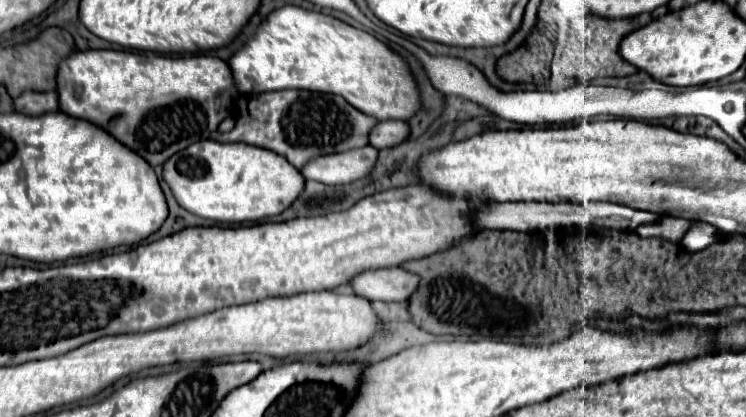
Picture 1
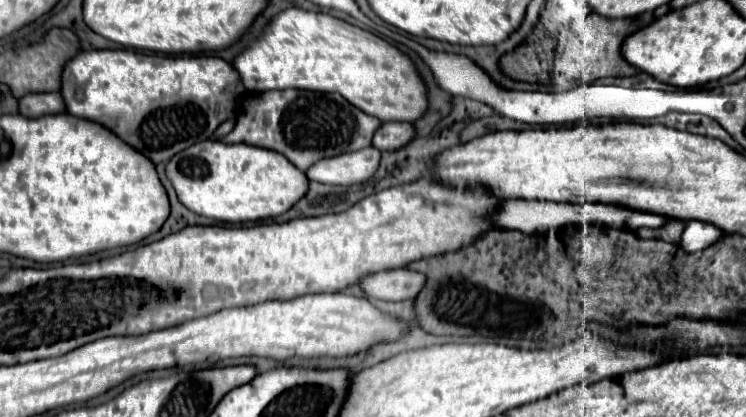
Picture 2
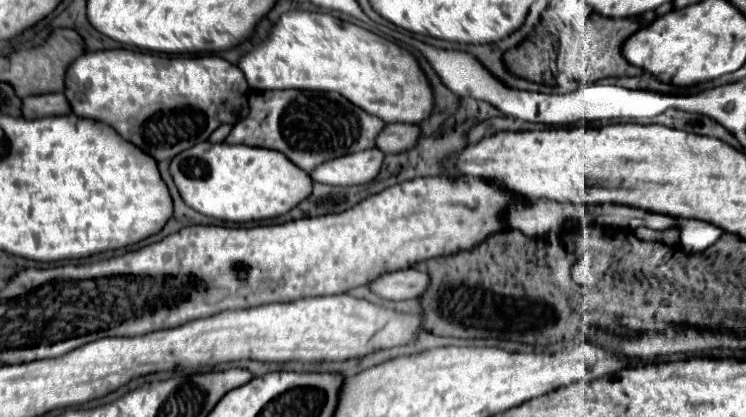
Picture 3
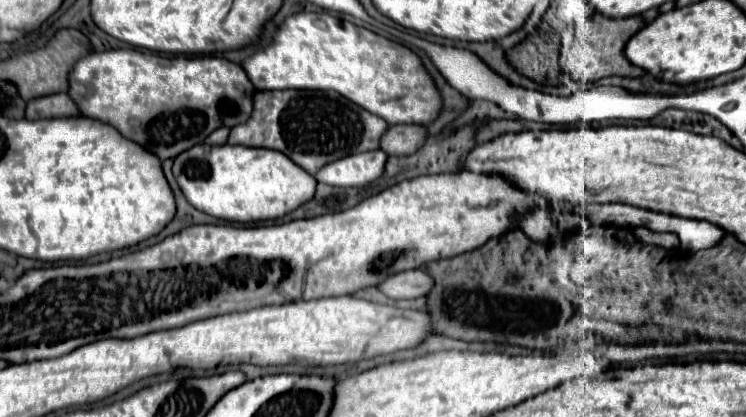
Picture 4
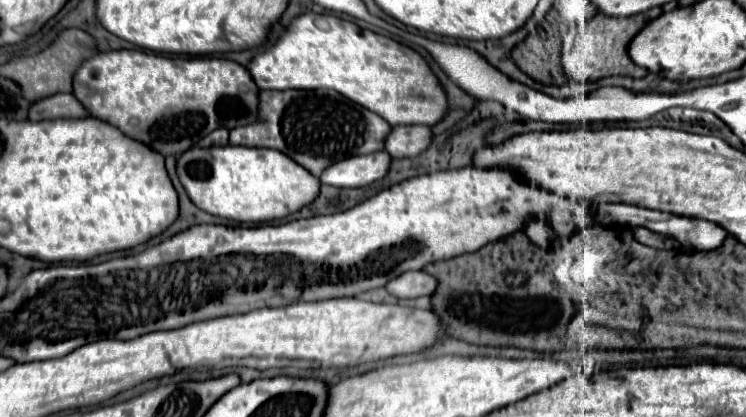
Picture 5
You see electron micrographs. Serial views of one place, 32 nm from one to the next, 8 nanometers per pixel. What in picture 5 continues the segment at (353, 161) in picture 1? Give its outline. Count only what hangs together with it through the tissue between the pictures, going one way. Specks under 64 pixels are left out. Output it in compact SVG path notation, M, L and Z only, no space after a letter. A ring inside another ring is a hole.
M388 152L354 156L326 168L320 176L320 182L338 188L364 188L376 180L382 180L388 174L390 162L392 156L388 156Z

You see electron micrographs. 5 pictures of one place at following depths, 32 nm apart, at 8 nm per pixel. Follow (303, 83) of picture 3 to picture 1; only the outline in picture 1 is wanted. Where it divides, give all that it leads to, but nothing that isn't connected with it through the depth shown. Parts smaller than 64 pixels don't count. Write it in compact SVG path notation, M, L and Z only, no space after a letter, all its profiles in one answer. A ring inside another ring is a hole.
M298 6L272 12L228 64L242 92L300 88L338 94L378 120L410 120L422 106L416 78L400 54L364 30Z

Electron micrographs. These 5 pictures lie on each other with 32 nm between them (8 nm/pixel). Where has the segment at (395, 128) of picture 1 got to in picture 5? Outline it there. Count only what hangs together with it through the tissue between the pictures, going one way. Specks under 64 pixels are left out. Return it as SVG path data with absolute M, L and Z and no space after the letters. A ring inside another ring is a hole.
M396 126L386 138L386 152L392 158L418 156L432 144L432 128L428 126Z

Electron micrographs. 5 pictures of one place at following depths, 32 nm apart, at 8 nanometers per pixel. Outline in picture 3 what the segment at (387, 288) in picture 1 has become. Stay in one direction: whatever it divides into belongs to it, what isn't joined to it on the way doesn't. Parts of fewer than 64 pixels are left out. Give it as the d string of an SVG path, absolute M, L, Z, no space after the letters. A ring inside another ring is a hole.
M416 268L410 270L398 270L380 276L370 284L370 288L388 300L408 300L408 298L420 298L424 294L424 288L428 288L428 274L420 272Z

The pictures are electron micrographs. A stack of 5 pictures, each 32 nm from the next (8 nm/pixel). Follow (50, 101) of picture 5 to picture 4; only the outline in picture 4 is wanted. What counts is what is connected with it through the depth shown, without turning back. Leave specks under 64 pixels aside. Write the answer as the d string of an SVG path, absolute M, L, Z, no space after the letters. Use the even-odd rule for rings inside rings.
M52 94L42 96L28 102L26 118L28 120L42 120L42 118L68 118L68 116L82 116L78 106L68 94Z

